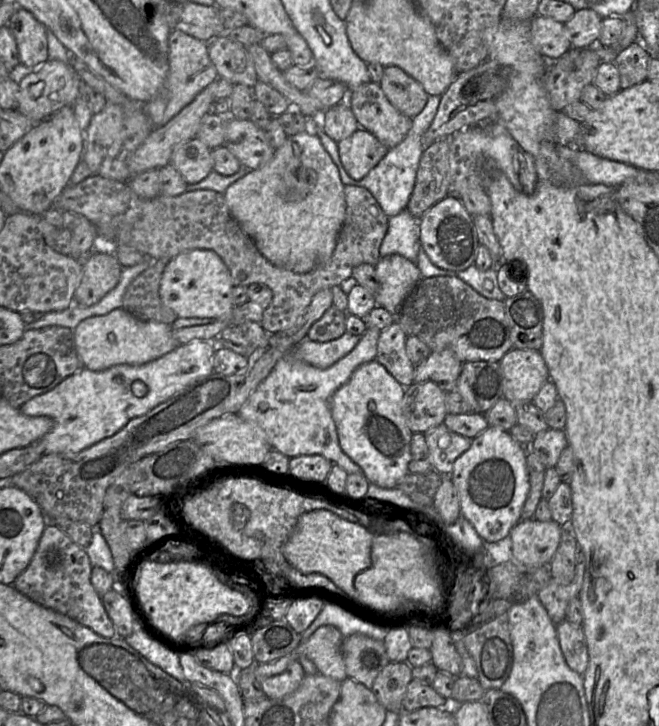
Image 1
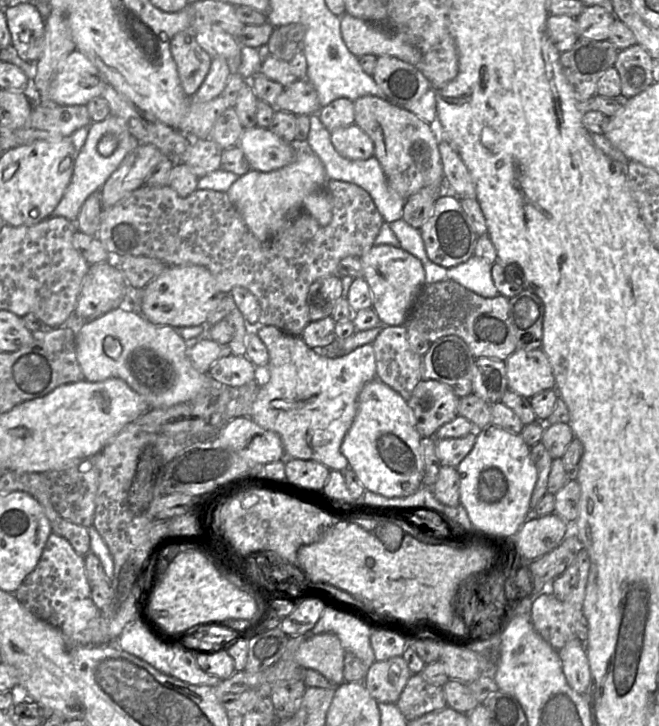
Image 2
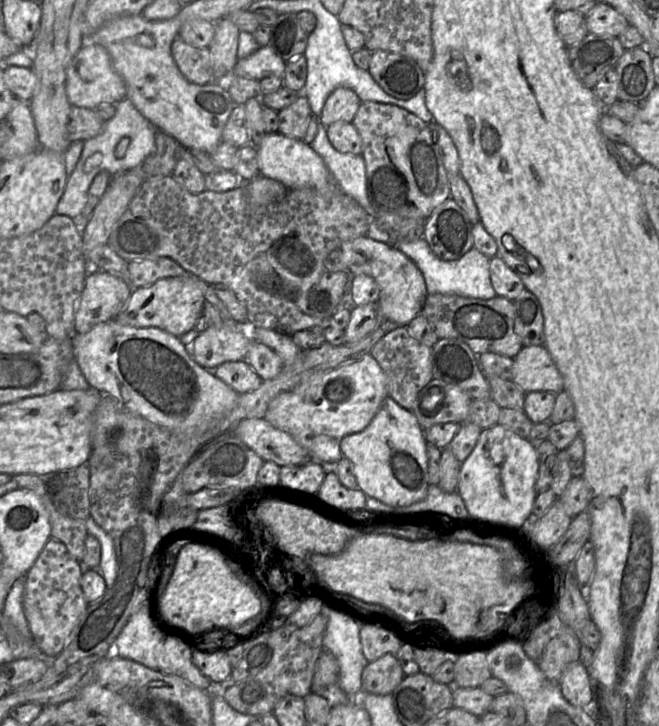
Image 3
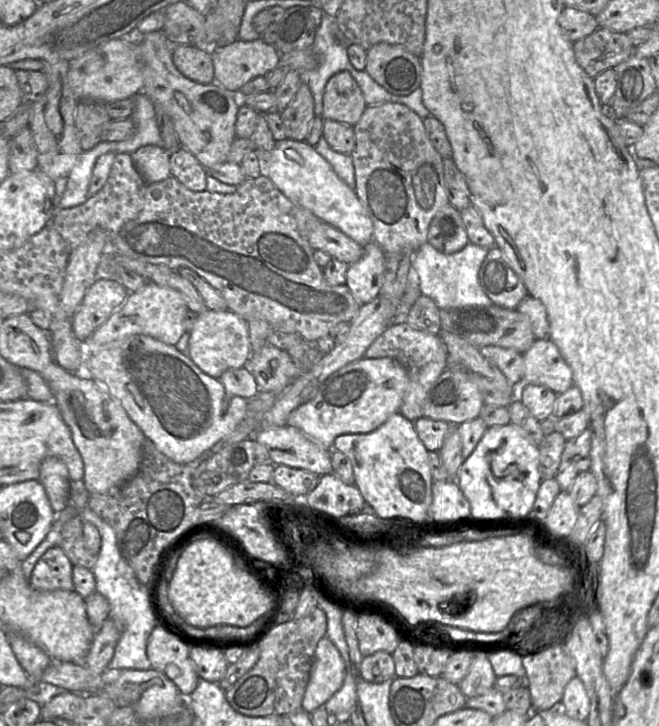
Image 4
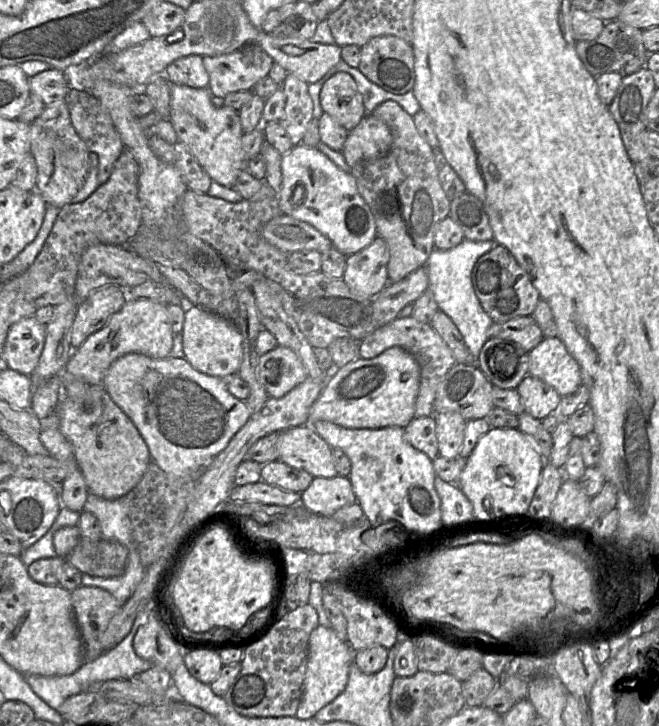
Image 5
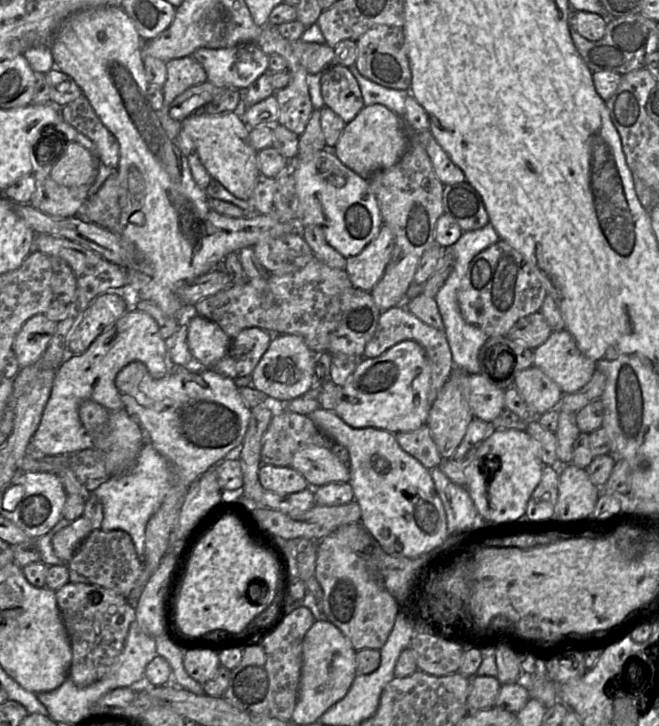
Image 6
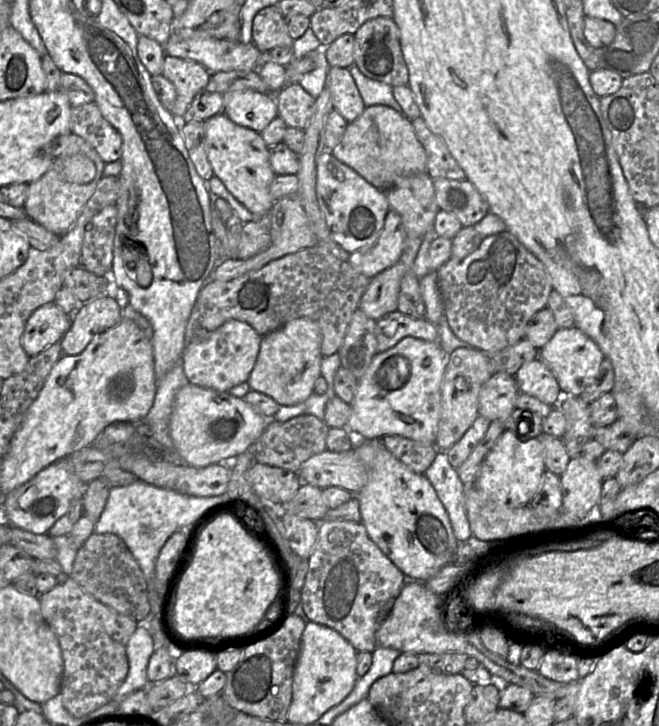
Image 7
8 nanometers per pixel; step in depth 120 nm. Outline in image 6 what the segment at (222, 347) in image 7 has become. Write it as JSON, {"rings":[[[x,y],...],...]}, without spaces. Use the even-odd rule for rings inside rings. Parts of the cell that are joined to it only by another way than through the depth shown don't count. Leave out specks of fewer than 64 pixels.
{"rings":[[[256,327],[243,329],[231,339],[227,354],[211,369],[234,380],[250,377],[268,349],[273,336],[274,334]]]}

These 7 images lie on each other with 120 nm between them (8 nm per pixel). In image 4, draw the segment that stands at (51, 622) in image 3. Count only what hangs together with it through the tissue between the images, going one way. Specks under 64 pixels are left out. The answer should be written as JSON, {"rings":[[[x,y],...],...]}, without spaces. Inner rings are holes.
{"rings":[[[56,546],[48,549],[36,563],[30,578],[33,588],[43,591],[73,590],[73,564],[63,550]]]}

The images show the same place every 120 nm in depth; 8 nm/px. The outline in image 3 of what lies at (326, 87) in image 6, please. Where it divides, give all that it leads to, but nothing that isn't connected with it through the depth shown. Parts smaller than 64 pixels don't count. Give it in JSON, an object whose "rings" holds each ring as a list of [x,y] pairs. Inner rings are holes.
{"rings":[[[337,87],[326,98],[319,122],[325,127],[335,122],[351,122],[361,101],[350,88]]]}

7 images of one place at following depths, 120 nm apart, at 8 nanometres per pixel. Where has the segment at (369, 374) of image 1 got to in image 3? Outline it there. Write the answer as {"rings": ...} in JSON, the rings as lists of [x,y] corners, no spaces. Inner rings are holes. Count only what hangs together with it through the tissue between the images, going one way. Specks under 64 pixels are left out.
{"rings":[[[388,396],[363,431],[345,436],[340,443],[342,455],[353,465],[358,488],[392,507],[409,506],[424,499],[429,486],[424,432],[414,413]]]}

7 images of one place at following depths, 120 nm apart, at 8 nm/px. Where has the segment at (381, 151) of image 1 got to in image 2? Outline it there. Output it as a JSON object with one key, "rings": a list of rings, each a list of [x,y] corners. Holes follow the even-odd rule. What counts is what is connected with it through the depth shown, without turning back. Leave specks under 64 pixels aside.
{"rings":[[[356,124],[338,128],[330,133],[335,150],[350,160],[366,160],[374,155],[371,138]]]}

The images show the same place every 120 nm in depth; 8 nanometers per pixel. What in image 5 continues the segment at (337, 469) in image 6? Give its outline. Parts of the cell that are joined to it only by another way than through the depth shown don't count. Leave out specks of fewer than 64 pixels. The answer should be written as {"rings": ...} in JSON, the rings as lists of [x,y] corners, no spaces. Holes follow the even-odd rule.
{"rings":[[[311,425],[282,431],[278,439],[278,460],[290,467],[305,470],[314,478],[338,475],[332,450]]]}

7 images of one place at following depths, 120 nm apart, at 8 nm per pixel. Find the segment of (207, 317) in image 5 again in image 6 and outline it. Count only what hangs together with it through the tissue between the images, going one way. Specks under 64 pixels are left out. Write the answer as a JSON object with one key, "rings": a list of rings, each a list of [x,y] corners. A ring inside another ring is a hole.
{"rings":[[[195,314],[188,322],[187,343],[198,368],[212,368],[227,354],[231,338],[213,321]]]}

